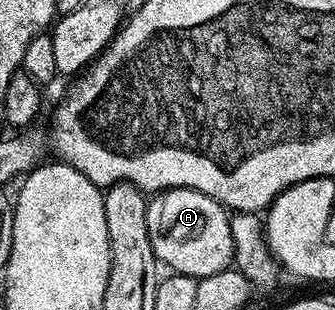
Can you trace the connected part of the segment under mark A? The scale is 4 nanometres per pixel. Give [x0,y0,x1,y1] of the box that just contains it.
[146,189,234,280]

